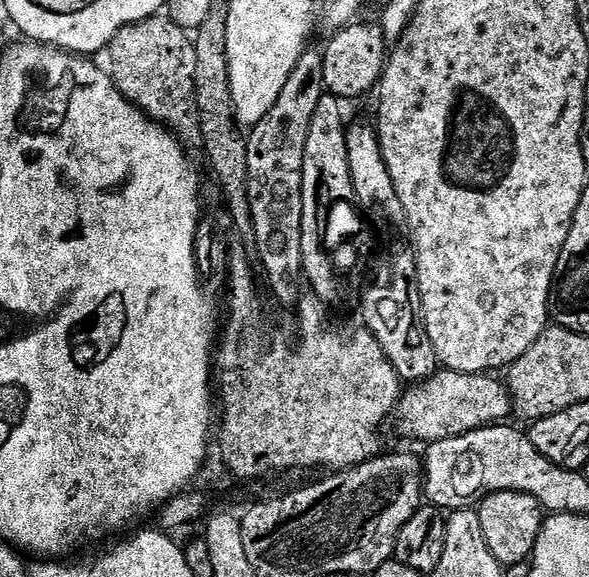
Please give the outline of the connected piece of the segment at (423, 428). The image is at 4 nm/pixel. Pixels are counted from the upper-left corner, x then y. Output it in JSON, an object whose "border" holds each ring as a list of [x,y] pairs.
{"border":[[[438,370],[425,380],[407,387],[401,393],[394,409],[393,419],[398,419],[398,432],[410,440],[433,442],[456,438],[478,428],[487,427],[511,415],[510,393],[497,375],[481,372],[452,372]]]}

